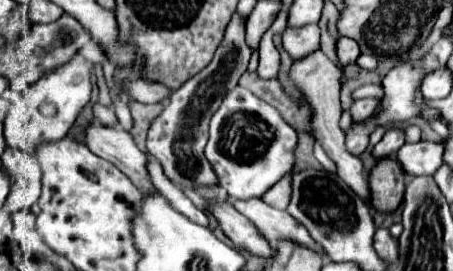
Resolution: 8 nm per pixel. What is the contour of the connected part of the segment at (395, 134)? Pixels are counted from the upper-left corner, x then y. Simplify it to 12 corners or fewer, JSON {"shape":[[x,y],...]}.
{"shape":[[390,126],[374,146],[374,156],[394,156],[406,142],[404,128]]}

